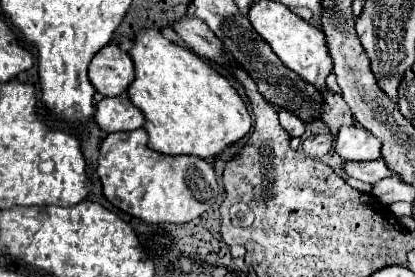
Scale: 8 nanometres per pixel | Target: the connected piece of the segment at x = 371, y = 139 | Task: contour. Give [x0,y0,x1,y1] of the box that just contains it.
[333,126,381,162]

